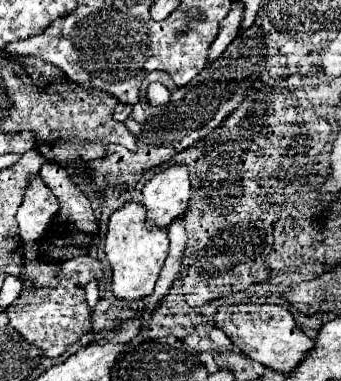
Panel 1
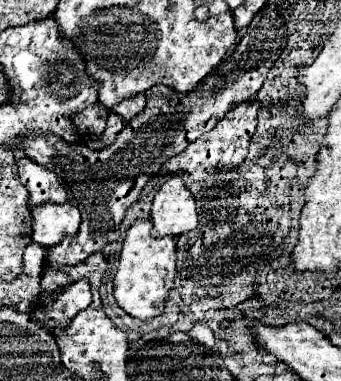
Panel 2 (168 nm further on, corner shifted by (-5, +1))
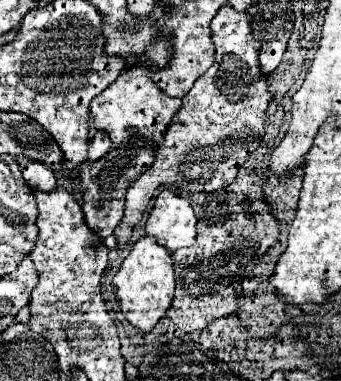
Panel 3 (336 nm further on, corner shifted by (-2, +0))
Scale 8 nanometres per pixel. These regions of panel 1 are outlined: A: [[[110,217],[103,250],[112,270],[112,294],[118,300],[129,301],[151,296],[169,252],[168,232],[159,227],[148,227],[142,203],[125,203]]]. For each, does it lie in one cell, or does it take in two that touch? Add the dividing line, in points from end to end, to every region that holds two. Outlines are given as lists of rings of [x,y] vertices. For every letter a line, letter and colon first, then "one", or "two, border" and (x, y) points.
A: one

